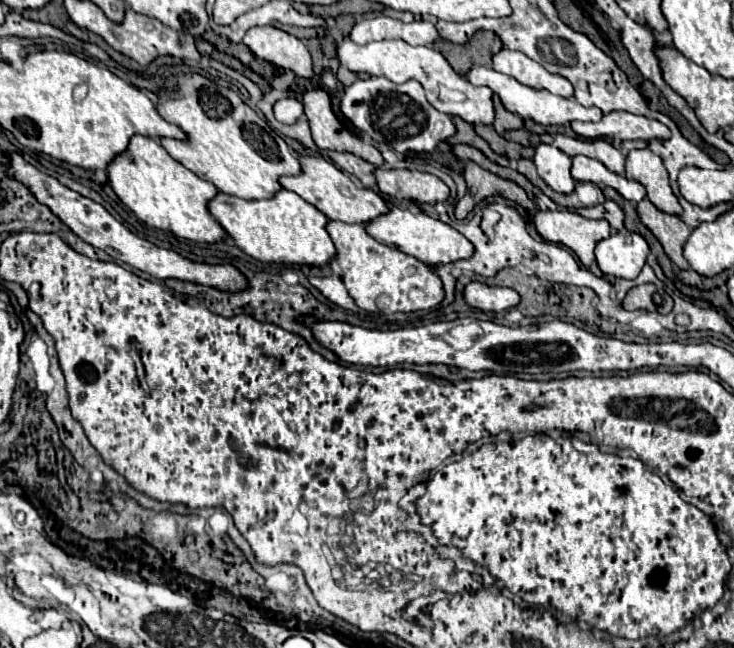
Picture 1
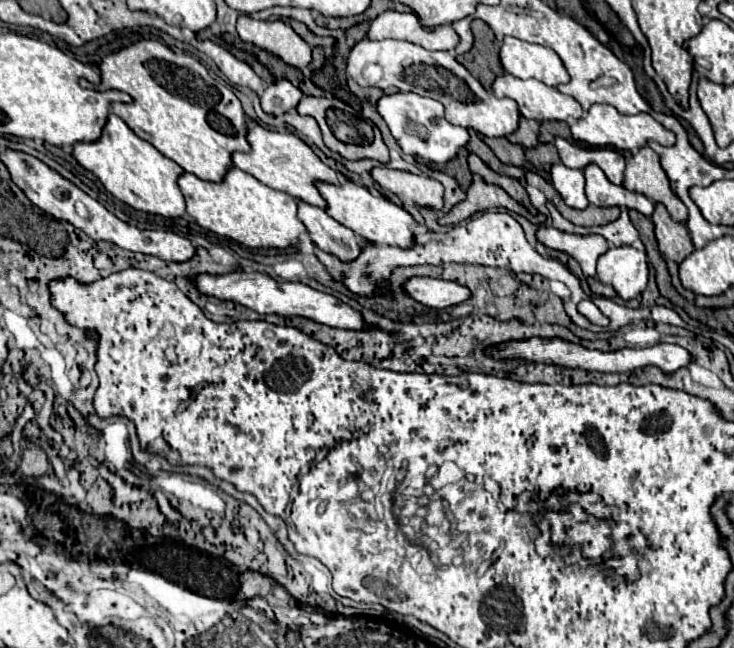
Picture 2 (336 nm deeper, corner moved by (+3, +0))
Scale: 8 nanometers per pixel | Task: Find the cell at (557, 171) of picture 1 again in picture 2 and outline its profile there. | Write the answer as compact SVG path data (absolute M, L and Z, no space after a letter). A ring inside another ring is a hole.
M554 165L552 171L552 185L556 187L556 191L562 195L564 203L572 209L586 209L588 207L588 199L584 193L584 173L578 169L570 169L566 165Z

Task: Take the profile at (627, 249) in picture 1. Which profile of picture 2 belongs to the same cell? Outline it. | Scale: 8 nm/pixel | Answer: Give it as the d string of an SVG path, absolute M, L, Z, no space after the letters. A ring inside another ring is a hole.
M612 247L598 259L598 279L612 285L624 301L638 297L646 289L648 275L646 253L634 247Z

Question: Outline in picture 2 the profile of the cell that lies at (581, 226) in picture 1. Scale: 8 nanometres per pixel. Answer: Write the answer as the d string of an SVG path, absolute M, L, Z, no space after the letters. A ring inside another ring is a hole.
M540 227L536 237L546 247L574 257L586 277L596 277L596 261L608 251L608 243L602 235L572 235L554 227Z

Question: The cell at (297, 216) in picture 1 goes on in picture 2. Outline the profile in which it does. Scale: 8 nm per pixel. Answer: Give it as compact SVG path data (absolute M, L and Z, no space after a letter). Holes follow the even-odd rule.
M230 167L220 183L202 181L192 173L182 173L178 177L178 187L186 199L186 213L194 217L202 229L234 239L246 247L286 249L306 231L302 221L296 217L294 197L266 187L238 167Z

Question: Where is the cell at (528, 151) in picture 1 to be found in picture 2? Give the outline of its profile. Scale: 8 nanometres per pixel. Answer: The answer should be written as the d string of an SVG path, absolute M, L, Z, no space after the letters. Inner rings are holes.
M502 137L502 139L484 139L484 143L496 153L496 157L502 163L516 165L516 167L530 167L528 161L524 159L524 149L510 143L506 137Z

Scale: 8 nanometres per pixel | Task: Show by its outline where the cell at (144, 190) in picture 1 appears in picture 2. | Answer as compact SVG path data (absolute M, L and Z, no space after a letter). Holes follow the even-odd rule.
M110 113L106 125L102 127L102 135L92 143L74 143L72 153L76 161L84 169L92 171L114 197L118 197L132 209L162 217L182 217L186 213L184 195L176 185L184 169L172 159L164 157L152 143L140 139L118 115Z

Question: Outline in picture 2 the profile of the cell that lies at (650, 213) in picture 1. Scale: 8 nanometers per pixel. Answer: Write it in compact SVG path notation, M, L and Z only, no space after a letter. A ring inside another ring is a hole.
M662 203L656 205L652 221L656 225L656 239L658 239L658 245L660 245L660 253L662 253L664 261L666 261L666 265L668 265L670 275L672 275L674 289L684 299L694 303L694 293L684 289L680 279L678 279L678 265L694 251L694 245L692 245L692 239L690 239L690 233L686 229L686 225L674 221L668 215L668 211L666 211L666 207Z

